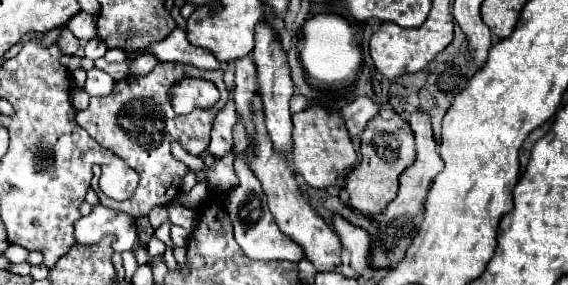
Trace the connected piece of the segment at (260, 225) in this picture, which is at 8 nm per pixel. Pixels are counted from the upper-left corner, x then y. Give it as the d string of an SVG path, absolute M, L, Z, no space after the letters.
M243 156L235 158L235 172L237 172L237 178L239 178L239 186L229 192L227 210L229 210L229 216L231 216L231 222L233 222L235 240L241 246L243 254L249 256L249 258L253 258L253 260L279 260L279 262L287 260L287 262L299 262L303 258L301 246L297 246L291 238L287 238L279 230L279 226L275 224L275 218L273 218L273 214L269 212L269 206L267 206L265 192L261 190L261 184L255 178L255 174L245 164Z

